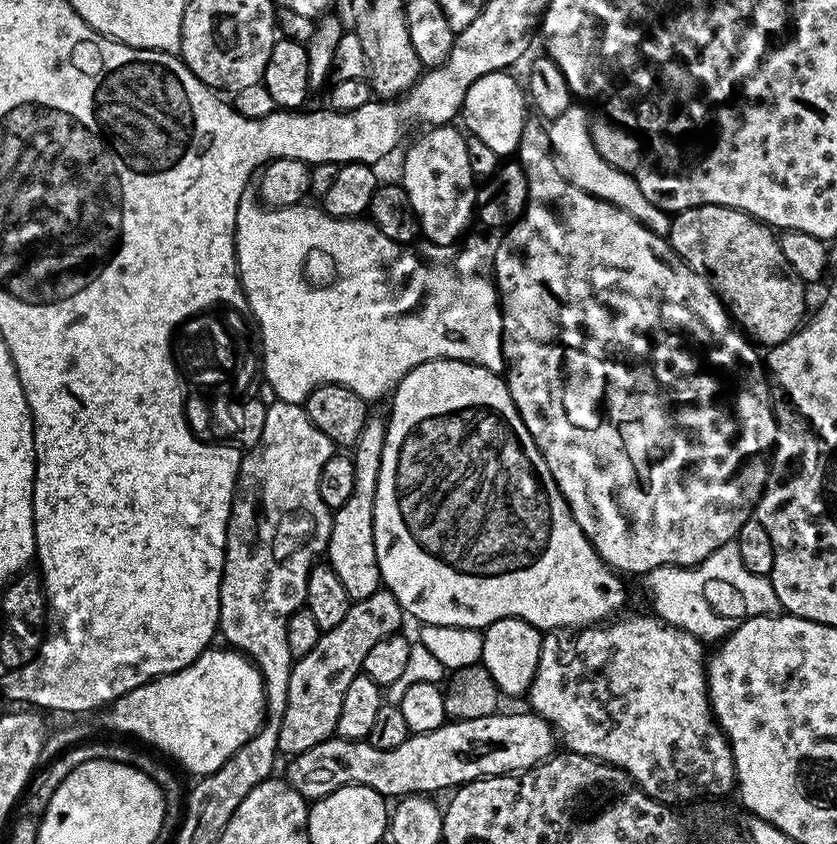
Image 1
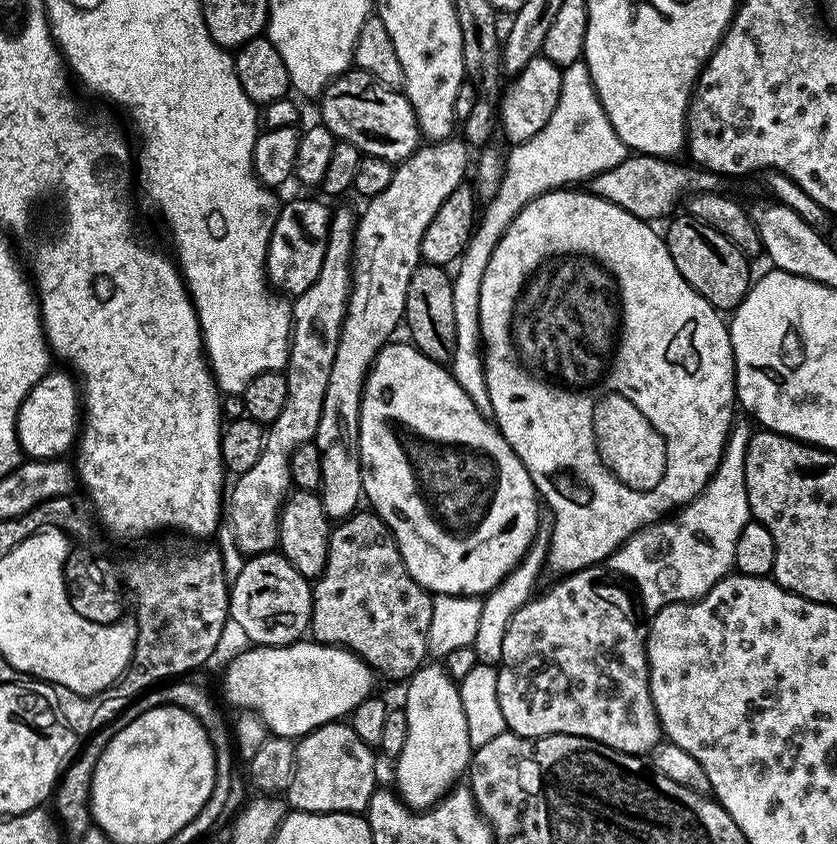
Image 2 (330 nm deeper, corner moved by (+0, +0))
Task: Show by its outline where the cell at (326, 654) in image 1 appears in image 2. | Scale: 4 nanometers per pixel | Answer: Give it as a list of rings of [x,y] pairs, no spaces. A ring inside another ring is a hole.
[[[360,510],[339,521],[329,531],[326,566],[312,584],[312,623],[310,636],[318,644],[334,644],[355,652],[373,673],[392,680],[407,681],[429,659],[428,627],[432,613],[432,596],[406,570],[392,531],[371,510]]]

